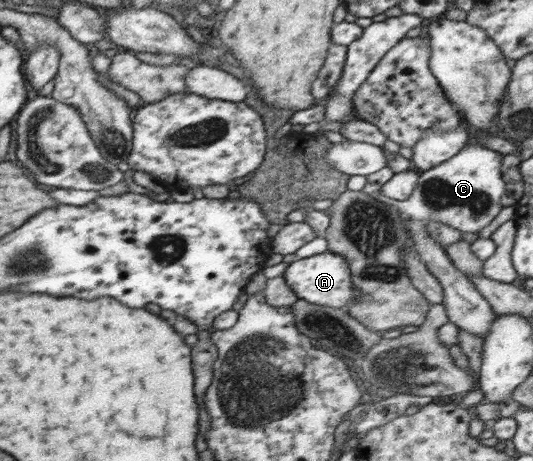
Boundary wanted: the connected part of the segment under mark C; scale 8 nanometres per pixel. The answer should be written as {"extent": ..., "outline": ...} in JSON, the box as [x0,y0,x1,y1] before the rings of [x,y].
{"extent":[374,133,505,232],"outline":[[[472,133],[464,148],[452,158],[420,172],[416,188],[408,200],[394,200],[382,193],[374,193],[378,201],[393,205],[406,219],[443,222],[460,232],[480,232],[488,226],[502,210],[500,198],[505,194],[502,179],[502,155],[495,150],[483,147],[479,141],[481,133]]]}

